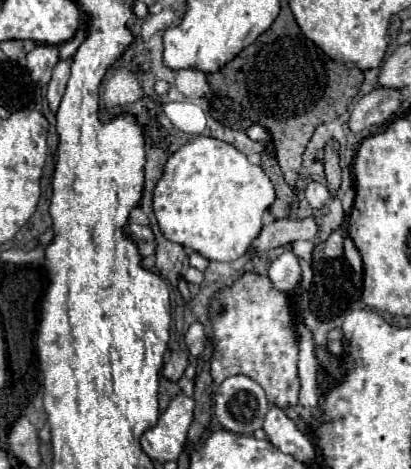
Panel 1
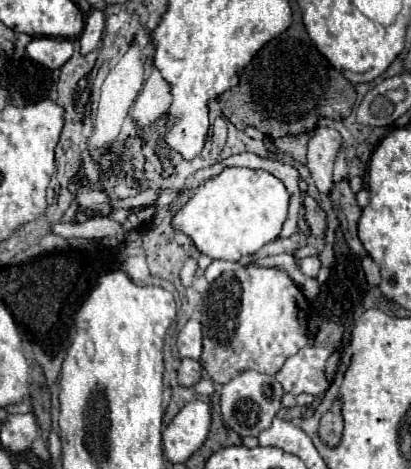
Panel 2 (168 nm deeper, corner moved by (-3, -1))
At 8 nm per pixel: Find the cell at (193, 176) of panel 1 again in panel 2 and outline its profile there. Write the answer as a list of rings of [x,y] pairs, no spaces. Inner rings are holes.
[[[226,167],[206,179],[172,217],[172,227],[188,235],[194,247],[222,261],[238,261],[274,241],[288,215],[288,191],[280,179],[262,169]]]

